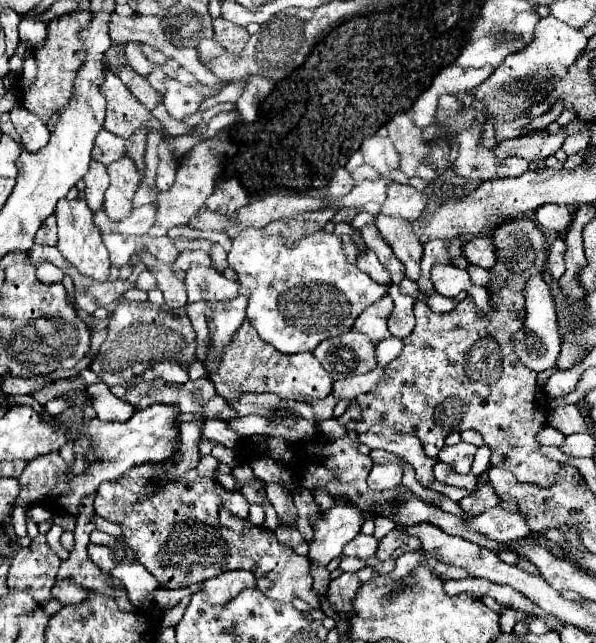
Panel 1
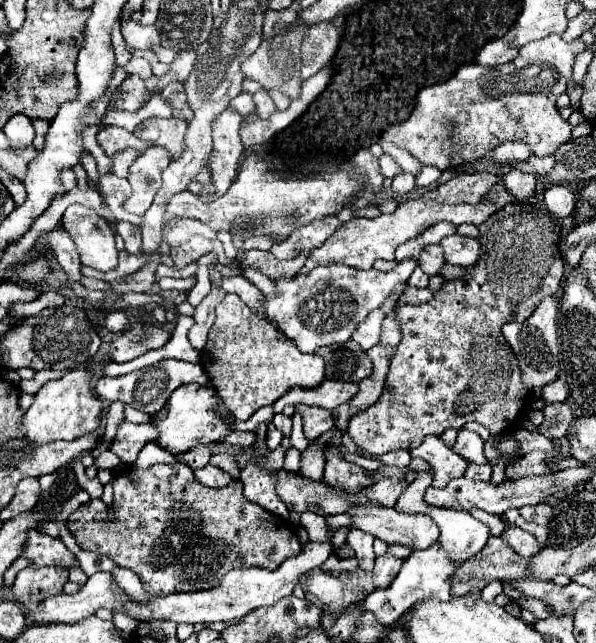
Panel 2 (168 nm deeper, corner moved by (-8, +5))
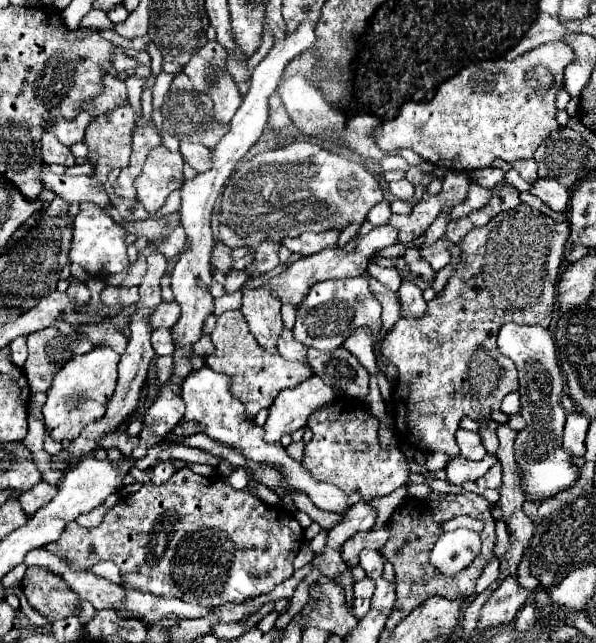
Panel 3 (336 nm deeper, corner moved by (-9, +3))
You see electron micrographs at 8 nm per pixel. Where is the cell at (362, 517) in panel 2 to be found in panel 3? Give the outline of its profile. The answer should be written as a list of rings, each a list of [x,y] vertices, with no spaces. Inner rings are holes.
[[[203,366],[197,372],[191,372],[181,386],[181,396],[183,396],[183,402],[185,402],[183,422],[195,422],[199,426],[199,432],[211,436],[219,444],[225,444],[229,448],[239,450],[247,460],[275,468],[281,474],[285,488],[289,488],[293,492],[305,492],[317,508],[345,516],[345,512],[351,508],[347,504],[345,492],[341,492],[341,488],[335,488],[329,482],[319,482],[313,474],[309,474],[309,470],[303,468],[301,462],[293,460],[279,442],[277,444],[265,442],[263,440],[263,428],[255,426],[251,420],[245,420],[245,414],[243,414],[245,408],[237,398],[231,396],[229,382],[231,382],[231,378],[227,378],[225,374],[213,372],[207,366]]]

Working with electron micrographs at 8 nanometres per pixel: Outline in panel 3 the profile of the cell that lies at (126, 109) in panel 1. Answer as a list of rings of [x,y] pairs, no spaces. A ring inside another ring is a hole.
[[[181,140],[179,152],[181,152],[183,160],[187,164],[191,164],[197,172],[207,172],[209,170],[209,166],[211,166],[211,154],[209,154],[209,148],[205,148],[203,144]]]

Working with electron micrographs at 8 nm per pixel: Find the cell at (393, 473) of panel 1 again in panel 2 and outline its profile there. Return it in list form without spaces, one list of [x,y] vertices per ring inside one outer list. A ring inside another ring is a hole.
[[[386,478],[368,486],[364,492],[366,496],[372,500],[372,502],[378,502],[382,504],[384,508],[392,508],[398,500],[398,496],[402,494],[402,490],[406,490],[406,484],[404,480],[402,482],[388,482]]]

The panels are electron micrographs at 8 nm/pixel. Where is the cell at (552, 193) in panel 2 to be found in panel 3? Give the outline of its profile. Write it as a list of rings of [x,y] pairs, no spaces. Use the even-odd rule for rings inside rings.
[[[539,178],[533,188],[531,194],[539,196],[551,210],[563,214],[569,208],[569,190],[565,186],[561,186],[557,180],[545,180]]]

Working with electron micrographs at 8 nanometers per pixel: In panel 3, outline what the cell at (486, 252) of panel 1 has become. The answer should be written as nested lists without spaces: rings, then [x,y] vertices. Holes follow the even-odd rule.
[[[437,240],[433,246],[421,246],[421,256],[433,266],[433,270],[441,270],[451,262],[451,250],[445,240]]]

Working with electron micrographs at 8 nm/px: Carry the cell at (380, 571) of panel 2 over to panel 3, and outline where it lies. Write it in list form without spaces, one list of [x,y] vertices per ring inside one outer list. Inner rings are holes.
[[[385,578],[375,580],[375,594],[371,600],[371,606],[377,610],[391,610],[395,604],[395,582],[389,582]]]

